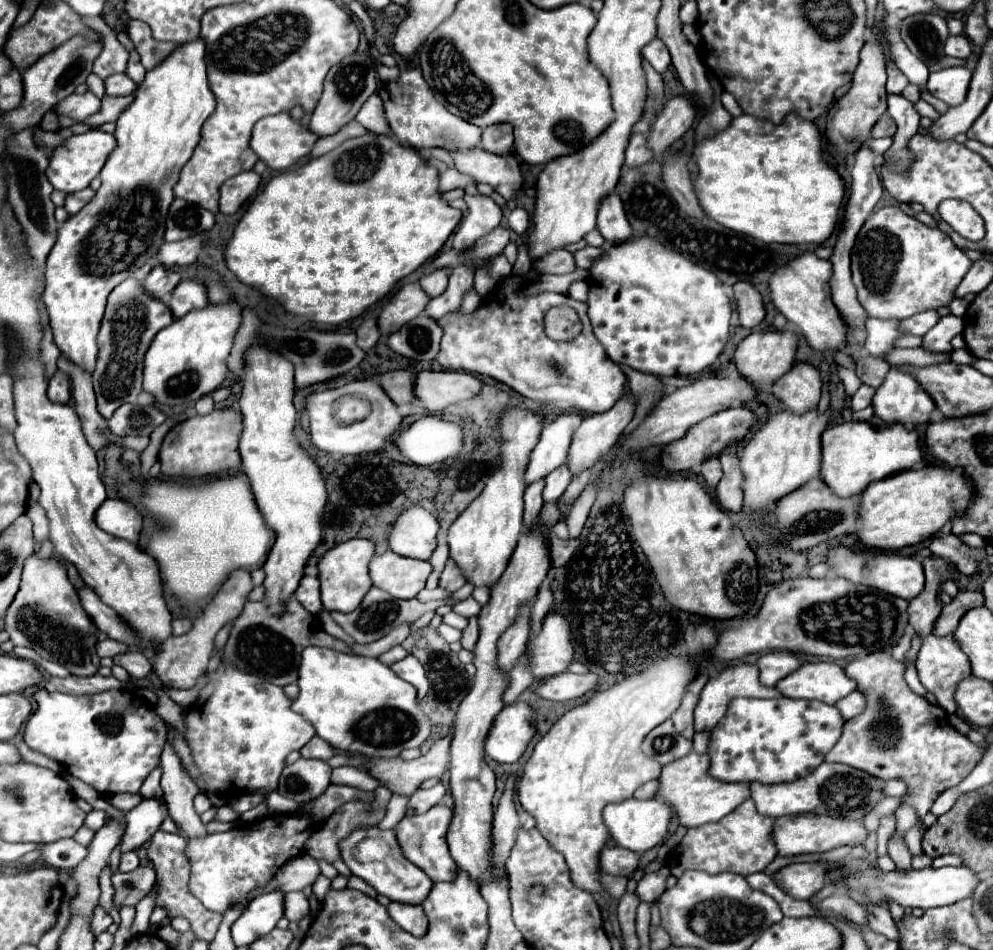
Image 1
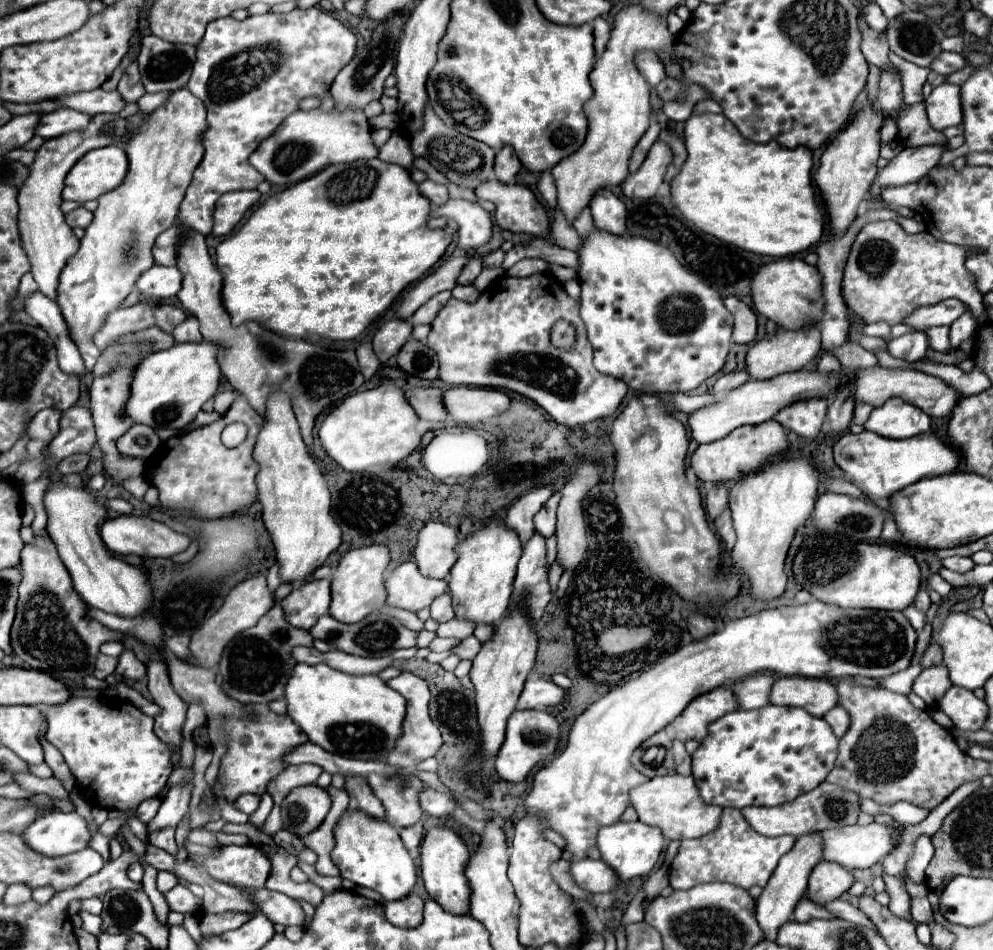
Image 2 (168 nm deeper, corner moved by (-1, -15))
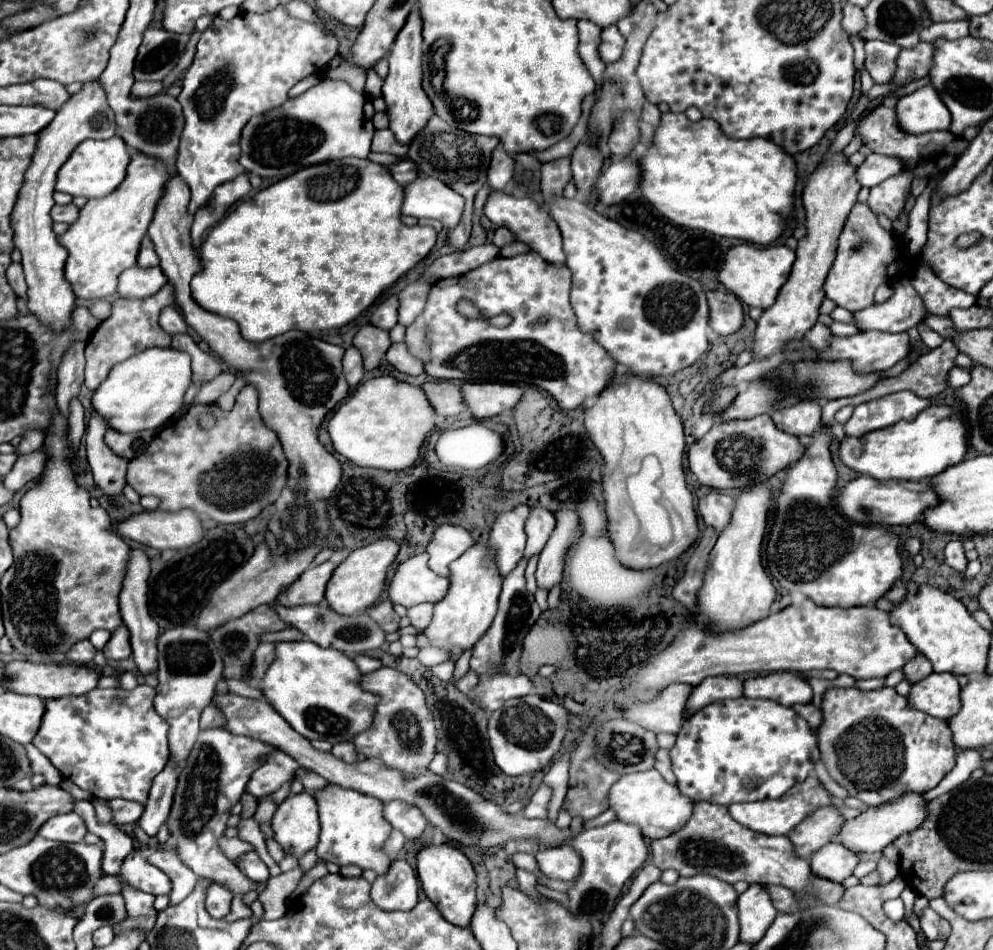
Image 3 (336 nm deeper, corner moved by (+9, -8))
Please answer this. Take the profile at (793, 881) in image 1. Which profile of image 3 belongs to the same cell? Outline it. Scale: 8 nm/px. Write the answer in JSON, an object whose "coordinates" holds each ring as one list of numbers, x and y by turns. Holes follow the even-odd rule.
{"coordinates":[[833,841,833,843,827,843,811,857,811,871,817,877,841,883,843,879,853,875,853,869,857,867,857,863,859,863,857,853,851,853,845,845]]}

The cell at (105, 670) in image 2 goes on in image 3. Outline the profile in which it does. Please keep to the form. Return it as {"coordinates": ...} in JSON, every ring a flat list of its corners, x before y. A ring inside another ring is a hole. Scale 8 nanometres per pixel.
{"coordinates":[[77,641,69,651,67,651,67,659,71,661,71,663,77,663,77,665,89,665,89,663,93,663,93,655,95,655,95,647,91,645,91,641]]}

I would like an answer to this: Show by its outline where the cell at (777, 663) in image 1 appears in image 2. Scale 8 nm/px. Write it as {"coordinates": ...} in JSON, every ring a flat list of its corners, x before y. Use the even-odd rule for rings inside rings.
{"coordinates":[[759,672,745,680,735,682,731,688,739,698,741,710,755,710,769,704,769,694,775,684,775,676,771,672]]}

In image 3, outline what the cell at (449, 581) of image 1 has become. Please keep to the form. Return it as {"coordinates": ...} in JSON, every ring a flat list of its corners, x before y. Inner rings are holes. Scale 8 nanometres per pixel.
{"coordinates":[[423,603,423,605,415,605,407,611,407,617,411,619,411,625,419,631,423,631,433,617,433,605,431,603]]}

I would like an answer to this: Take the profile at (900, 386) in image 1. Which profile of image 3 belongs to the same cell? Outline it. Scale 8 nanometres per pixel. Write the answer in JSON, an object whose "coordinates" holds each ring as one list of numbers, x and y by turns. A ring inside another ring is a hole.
{"coordinates":[[899,391,875,401,867,401,855,407,851,419,843,425,845,435,861,437,875,429,885,429,901,419,915,419,919,411,927,409,931,399,921,399,911,391]]}

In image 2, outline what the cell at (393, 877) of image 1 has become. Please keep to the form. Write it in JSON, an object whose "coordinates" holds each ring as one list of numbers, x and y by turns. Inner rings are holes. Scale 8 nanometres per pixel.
{"coordinates":[[345,812,335,828,335,848,331,852,341,876,357,886,379,892,385,900,395,902,409,896,417,886,417,866,403,846,397,828,373,820,363,812]]}

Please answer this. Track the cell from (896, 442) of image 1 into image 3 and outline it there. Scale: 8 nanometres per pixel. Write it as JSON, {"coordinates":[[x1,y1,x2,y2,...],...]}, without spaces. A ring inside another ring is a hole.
{"coordinates":[[933,405,925,411,921,411,913,421,899,421,891,427,871,431,863,437,845,437,839,445,839,455,841,461,865,475,871,475,879,481,887,479,909,479,909,481,923,481,931,479,939,473,943,473,949,465,957,465,965,459,967,455,967,425,965,425,965,415,961,413,959,407,949,407,949,405]]}

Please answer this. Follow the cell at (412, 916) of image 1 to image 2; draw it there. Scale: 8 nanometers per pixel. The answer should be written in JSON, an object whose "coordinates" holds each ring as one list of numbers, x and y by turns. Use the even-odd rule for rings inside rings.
{"coordinates":[[413,892,405,900,387,902,385,916,393,926,417,928,423,922,423,900,419,898,417,892]]}

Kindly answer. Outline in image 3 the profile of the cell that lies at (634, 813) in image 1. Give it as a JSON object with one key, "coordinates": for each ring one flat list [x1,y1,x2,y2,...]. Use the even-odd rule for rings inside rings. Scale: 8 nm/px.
{"coordinates":[[611,821,603,827,581,831,571,839,569,845,581,857,581,873,573,881,575,887,565,893,569,897,569,911,591,923,603,923,613,911,615,901,623,891,623,885,647,859,647,845,643,841,643,835,635,825]]}

